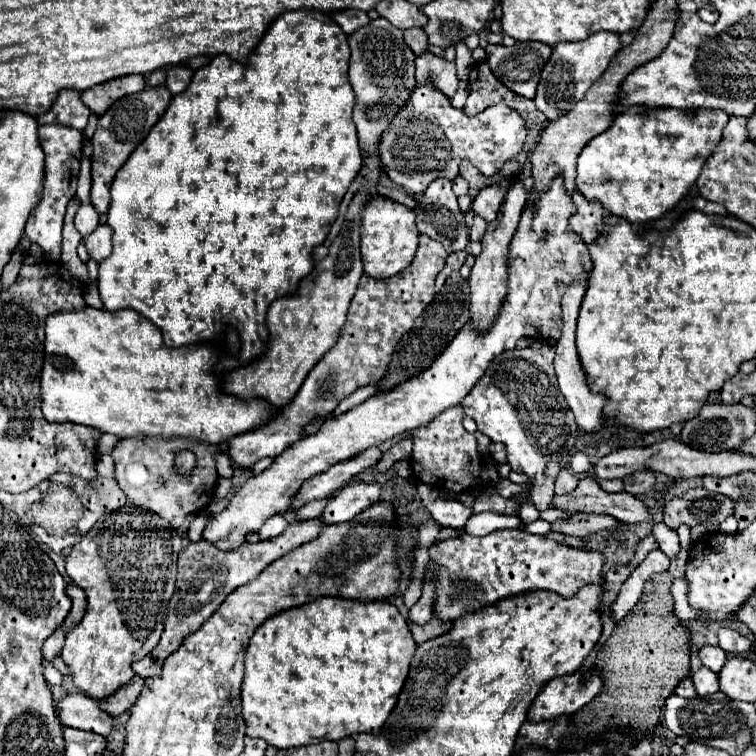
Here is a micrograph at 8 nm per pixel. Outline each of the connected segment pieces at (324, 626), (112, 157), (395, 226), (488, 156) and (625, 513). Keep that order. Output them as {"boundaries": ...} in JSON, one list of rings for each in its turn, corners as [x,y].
{"boundaries":[[[[321,597],[287,613],[277,613],[255,631],[245,653],[241,703],[247,735],[259,737],[277,749],[303,747],[323,739],[339,741],[359,733],[377,735],[397,703],[415,649],[409,623],[387,601],[363,603]]],[[[165,85],[145,87],[139,93],[133,93],[133,95],[127,95],[123,99],[115,101],[111,105],[111,109],[105,115],[99,117],[97,131],[91,139],[91,143],[95,147],[93,157],[91,157],[91,165],[93,165],[91,201],[93,201],[93,207],[99,213],[107,213],[107,207],[109,207],[109,201],[111,201],[109,189],[111,189],[115,173],[127,161],[127,157],[133,153],[133,149],[147,137],[151,127],[159,121],[159,117],[169,107],[169,101],[171,101],[171,93],[169,93],[169,89],[165,89]]],[[[373,197],[371,201],[367,201],[361,213],[359,231],[361,231],[363,269],[369,277],[387,279],[411,265],[419,243],[419,231],[415,225],[415,211],[411,211],[409,207],[387,197]]],[[[417,85],[409,101],[389,123],[389,129],[381,135],[379,157],[387,177],[415,195],[423,193],[439,177],[455,179],[459,175],[459,163],[465,157],[483,175],[499,173],[505,161],[519,155],[525,137],[525,121],[507,105],[491,105],[477,115],[465,115],[435,85]]],[[[585,477],[579,481],[577,489],[567,495],[555,495],[555,509],[563,509],[567,513],[595,513],[595,515],[611,515],[621,523],[639,523],[651,519],[649,509],[633,495],[621,493],[605,493],[595,477]]]]}

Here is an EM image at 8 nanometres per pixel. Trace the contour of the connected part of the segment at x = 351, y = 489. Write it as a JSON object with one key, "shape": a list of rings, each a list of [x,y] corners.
{"shape":[[[355,483],[343,487],[337,495],[333,495],[327,507],[321,513],[321,521],[327,525],[351,521],[355,515],[365,511],[369,505],[379,501],[381,485],[379,483]]]}

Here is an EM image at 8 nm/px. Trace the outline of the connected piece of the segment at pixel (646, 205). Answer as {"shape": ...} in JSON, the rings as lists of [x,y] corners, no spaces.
{"shape":[[[629,107],[625,113],[617,115],[607,131],[593,137],[581,151],[577,161],[577,191],[589,201],[599,201],[603,209],[611,215],[631,221],[633,225],[657,221],[659,217],[673,211],[683,197],[687,197],[717,143],[721,141],[723,127],[729,115],[721,109],[643,109]]]}

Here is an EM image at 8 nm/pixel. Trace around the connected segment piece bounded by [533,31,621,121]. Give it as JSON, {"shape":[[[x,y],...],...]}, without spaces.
{"shape":[[[609,31],[593,33],[585,41],[557,43],[553,47],[553,53],[551,53],[549,61],[545,63],[545,69],[541,73],[541,81],[539,81],[539,87],[537,87],[537,95],[533,99],[537,103],[537,109],[549,121],[555,121],[557,117],[561,117],[563,113],[567,113],[569,109],[573,109],[573,105],[603,75],[603,71],[607,69],[609,61],[615,57],[615,53],[619,49],[621,49],[619,35],[617,33],[609,33]]]}

